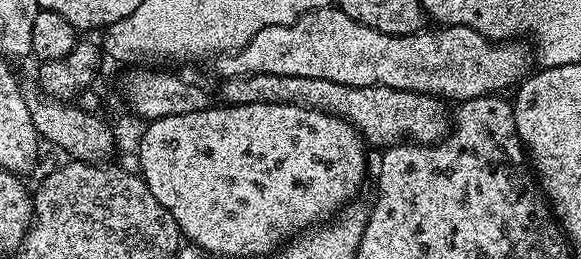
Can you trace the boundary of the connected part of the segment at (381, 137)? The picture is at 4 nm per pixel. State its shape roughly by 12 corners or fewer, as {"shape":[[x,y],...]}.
{"shape":[[299,75],[227,77],[220,100],[343,117],[366,146],[435,145],[451,109],[430,93]]}

